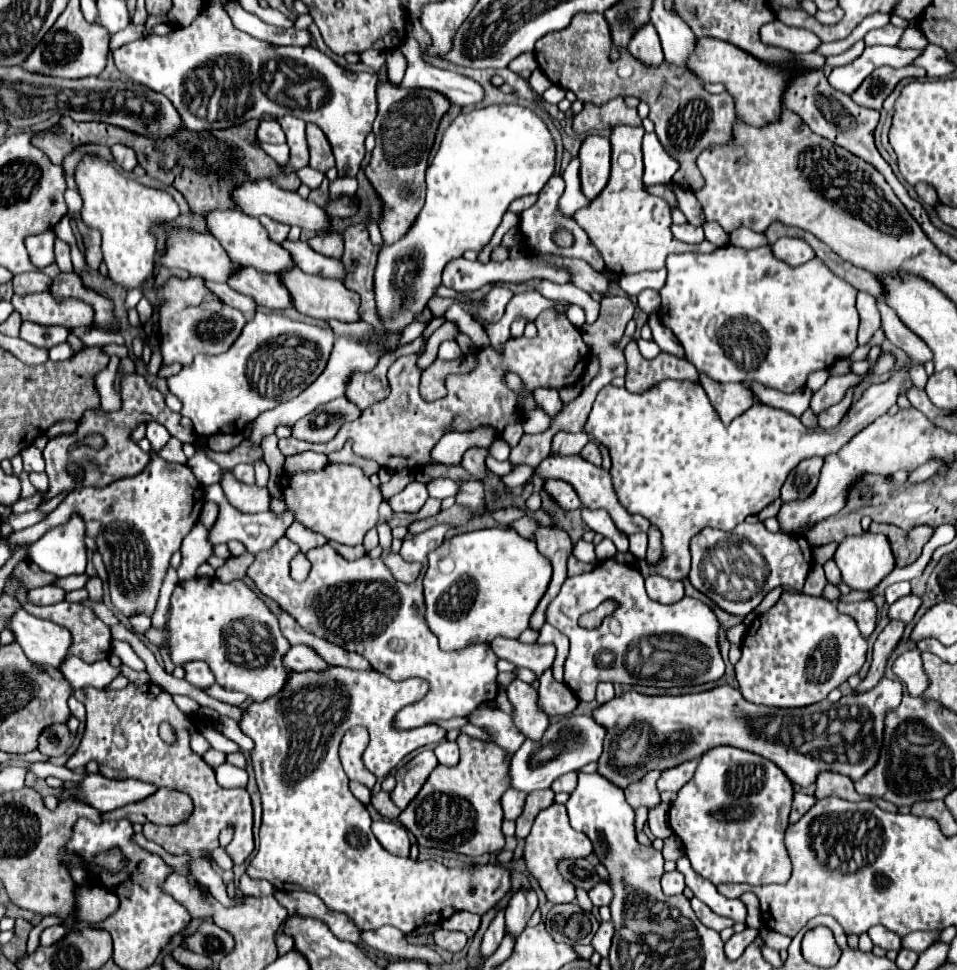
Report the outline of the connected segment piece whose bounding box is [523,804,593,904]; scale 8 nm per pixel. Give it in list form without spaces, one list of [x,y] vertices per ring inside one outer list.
[[[551,804],[549,808],[541,810],[541,814],[535,818],[535,824],[531,828],[531,834],[525,838],[525,850],[523,850],[523,860],[527,866],[527,872],[539,882],[541,890],[553,904],[563,904],[563,902],[575,902],[575,886],[565,880],[557,866],[561,860],[577,860],[577,858],[587,858],[593,852],[591,840],[583,834],[571,828],[567,810],[563,804]]]

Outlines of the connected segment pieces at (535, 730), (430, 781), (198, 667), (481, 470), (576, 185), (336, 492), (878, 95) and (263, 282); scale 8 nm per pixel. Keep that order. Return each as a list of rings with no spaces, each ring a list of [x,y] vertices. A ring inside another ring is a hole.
[[[513,680],[507,688],[507,696],[515,708],[513,720],[517,728],[523,730],[527,738],[541,738],[549,726],[549,718],[537,708],[537,690],[523,680]]]
[[[467,734],[457,738],[461,760],[457,766],[437,766],[423,784],[417,798],[401,812],[399,822],[415,834],[419,846],[441,848],[465,856],[483,856],[503,850],[501,796],[509,788],[511,756],[497,744]]]
[[[189,662],[189,664],[185,664],[185,672],[187,672],[185,680],[201,690],[207,690],[215,684],[215,676],[211,674],[211,670],[205,662]]]
[[[471,448],[465,452],[463,456],[463,466],[477,478],[483,478],[485,474],[485,456],[487,450],[485,448]]]
[[[571,160],[567,170],[563,172],[565,180],[565,194],[561,196],[561,212],[563,214],[575,214],[581,208],[587,208],[591,200],[581,192],[581,180],[579,180],[579,160]]]
[[[327,464],[317,472],[283,472],[279,476],[279,484],[293,518],[305,528],[323,534],[327,540],[357,546],[363,542],[363,536],[377,526],[379,506],[383,502],[381,488],[373,486],[369,476],[365,476],[357,466]]]
[[[881,66],[877,68],[863,84],[861,88],[851,96],[859,106],[881,110],[883,100],[891,94],[891,90],[897,86],[899,80],[903,78],[919,78],[925,76],[925,68],[921,66],[905,66],[905,68],[891,68],[891,66]]]
[[[241,266],[229,276],[227,284],[245,296],[251,296],[261,306],[273,310],[289,306],[289,292],[285,290],[285,286],[281,286],[281,282],[277,282],[275,274]]]

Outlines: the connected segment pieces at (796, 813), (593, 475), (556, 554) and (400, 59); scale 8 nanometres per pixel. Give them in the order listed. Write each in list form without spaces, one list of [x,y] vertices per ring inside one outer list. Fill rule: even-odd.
[[[795,792],[789,824],[795,824],[801,818],[801,814],[805,814],[813,804],[815,804],[815,796],[809,796],[809,794],[803,794],[803,792]]]
[[[549,454],[545,460],[541,460],[537,466],[535,466],[535,474],[543,480],[549,480],[549,478],[559,478],[559,480],[565,480],[569,482],[577,496],[581,498],[583,506],[591,508],[591,510],[599,510],[603,508],[605,512],[609,512],[611,520],[615,522],[615,526],[625,532],[625,534],[635,534],[637,530],[649,530],[651,522],[643,516],[633,516],[629,514],[619,502],[617,502],[617,494],[613,494],[613,484],[611,484],[611,478],[609,478],[609,472],[605,468],[599,468],[599,466],[593,466],[591,462],[583,460],[579,454],[573,454],[573,456],[561,456],[561,454]]]
[[[539,526],[535,532],[535,542],[537,542],[537,550],[553,566],[553,576],[551,576],[549,588],[533,612],[533,624],[531,626],[535,630],[541,630],[541,626],[545,624],[547,604],[559,594],[563,582],[567,580],[567,560],[573,552],[573,542],[571,542],[569,532],[563,528],[557,528],[557,526]]]
[[[399,48],[386,52],[388,79],[393,83],[400,83],[404,77],[407,62]]]

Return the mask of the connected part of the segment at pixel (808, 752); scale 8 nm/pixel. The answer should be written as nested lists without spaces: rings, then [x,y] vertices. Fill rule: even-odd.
[[[881,678],[873,690],[861,696],[843,696],[835,704],[823,700],[803,710],[751,704],[737,688],[727,684],[683,696],[645,696],[639,692],[625,692],[593,710],[593,718],[609,730],[605,754],[599,758],[599,774],[613,780],[619,788],[627,788],[649,770],[667,770],[681,762],[701,758],[701,754],[715,746],[735,746],[771,760],[795,786],[801,788],[815,782],[817,770],[833,770],[855,782],[875,766],[881,750],[885,712],[897,708],[901,696],[901,682],[889,678]],[[821,724],[827,726],[823,732],[819,732]],[[865,728],[867,736],[853,738],[855,732],[861,734]],[[859,738],[867,738],[867,752],[849,750],[849,744],[857,744]]]

